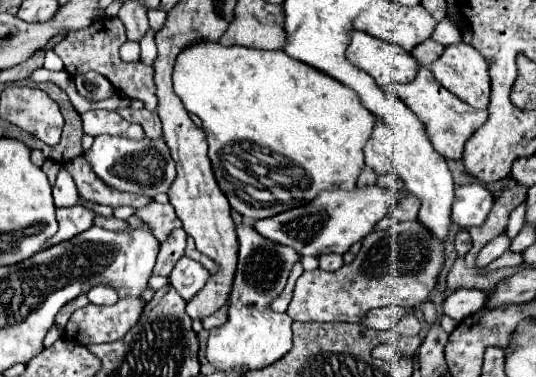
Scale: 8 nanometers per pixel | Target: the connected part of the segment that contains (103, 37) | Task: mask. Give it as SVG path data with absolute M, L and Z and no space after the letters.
M98 19L98 22L86 29L66 35L56 47L54 53L64 61L66 71L76 77L88 71L96 71L104 75L114 89L130 99L140 99L148 111L156 111L156 85L154 85L154 69L150 65L138 63L124 63L118 55L118 49L126 43L126 33L122 21L116 19Z

